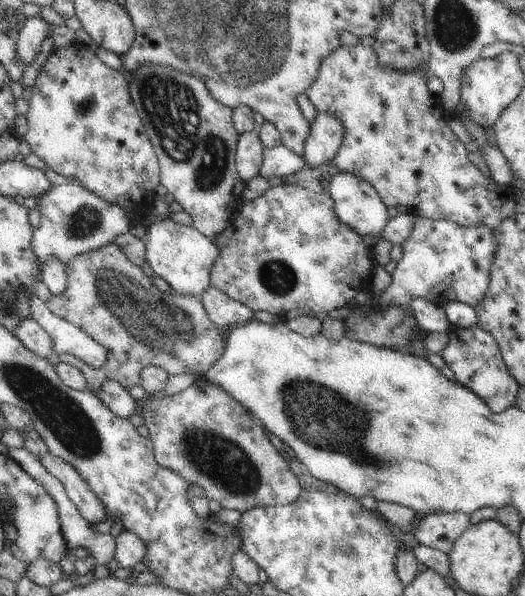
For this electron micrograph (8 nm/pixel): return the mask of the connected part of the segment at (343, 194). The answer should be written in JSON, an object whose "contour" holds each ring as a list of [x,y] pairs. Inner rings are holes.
{"contour":[[[341,172],[330,179],[329,191],[334,201],[336,216],[340,222],[349,225],[360,236],[377,236],[385,229],[389,221],[387,206],[382,202],[377,190],[368,181],[351,172]]]}

